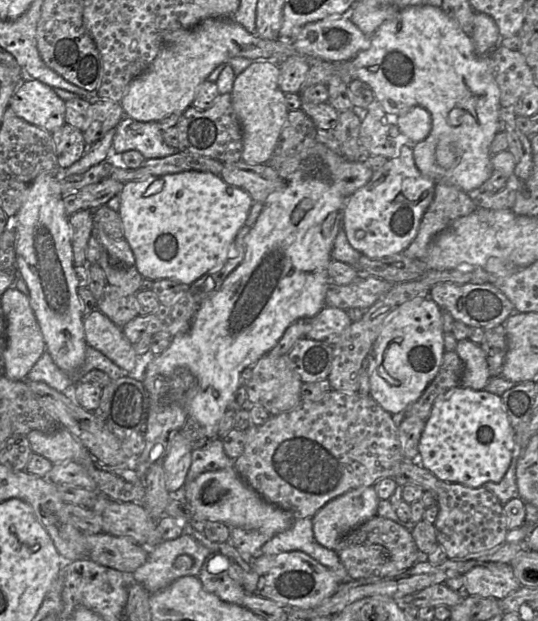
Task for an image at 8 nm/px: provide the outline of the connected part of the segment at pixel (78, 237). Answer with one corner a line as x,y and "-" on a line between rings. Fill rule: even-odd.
79,210
69,217
72,228
73,263
77,266
87,264
86,251
94,225
94,210

